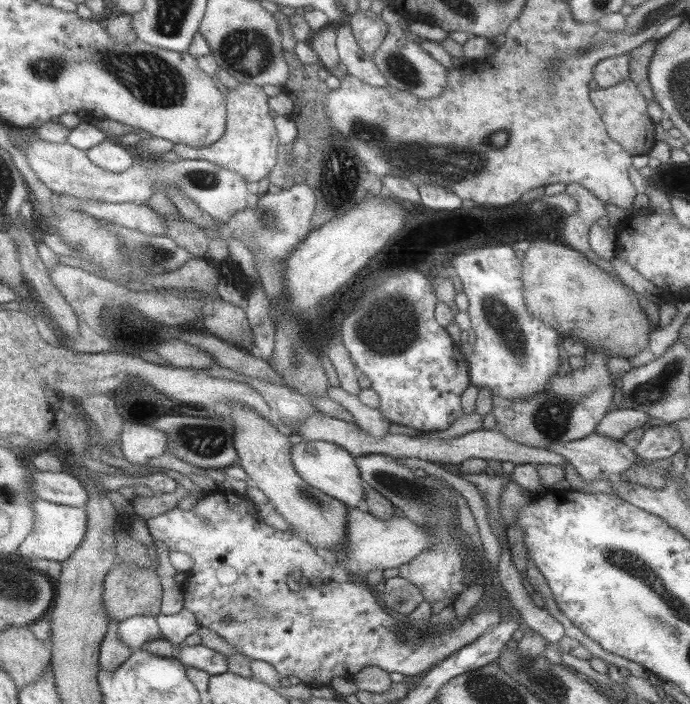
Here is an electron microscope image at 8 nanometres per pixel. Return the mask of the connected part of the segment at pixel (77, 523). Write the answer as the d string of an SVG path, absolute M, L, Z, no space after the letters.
M35 500L34 527L32 527L32 533L28 534L26 540L18 548L18 552L28 561L46 559L62 563L68 560L74 550L77 550L84 541L87 526L88 517L86 517L85 508Z

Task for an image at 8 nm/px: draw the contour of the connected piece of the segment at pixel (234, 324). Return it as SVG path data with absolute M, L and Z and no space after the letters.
M215 295L214 314L205 318L206 330L244 351L254 348L253 332L244 309Z

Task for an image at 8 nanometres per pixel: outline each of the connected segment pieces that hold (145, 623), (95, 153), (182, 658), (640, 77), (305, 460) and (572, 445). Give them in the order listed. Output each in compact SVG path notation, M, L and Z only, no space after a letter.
M136 615L121 621L118 636L124 646L135 651L146 645L146 642L161 639L160 629L155 616Z
M108 138L89 148L87 156L94 165L114 173L125 172L136 164L136 159L128 147L115 144Z
M202 644L198 646L176 646L178 660L187 667L194 667L208 672L211 675L228 672L229 658L220 652L206 648Z
M650 40L634 48L630 54L630 79L647 100L656 102L649 82L649 65L654 57L657 42Z
M303 440L293 445L291 455L294 468L310 486L340 500L348 508L358 508L358 504L364 500L367 487L356 464L356 457L341 446L333 442Z
M596 432L584 438L556 443L552 446L548 445L547 449L556 454L561 454L566 461L576 467L580 478L587 483L594 482L594 480L607 480L617 477L628 467L635 465L639 461L635 449L630 448L621 440L608 438Z

